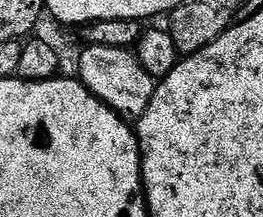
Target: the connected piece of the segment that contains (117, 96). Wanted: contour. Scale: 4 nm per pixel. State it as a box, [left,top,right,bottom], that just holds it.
[78,45,157,119]

